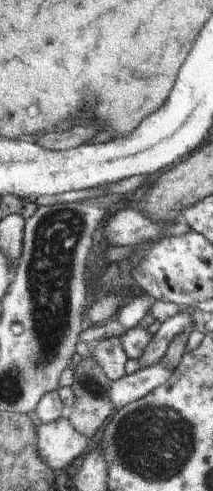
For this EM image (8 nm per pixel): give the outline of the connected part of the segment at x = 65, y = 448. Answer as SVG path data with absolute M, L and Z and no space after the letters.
M68 416L54 422L37 422L37 448L42 460L54 471L66 468L88 446L88 439L76 432Z

